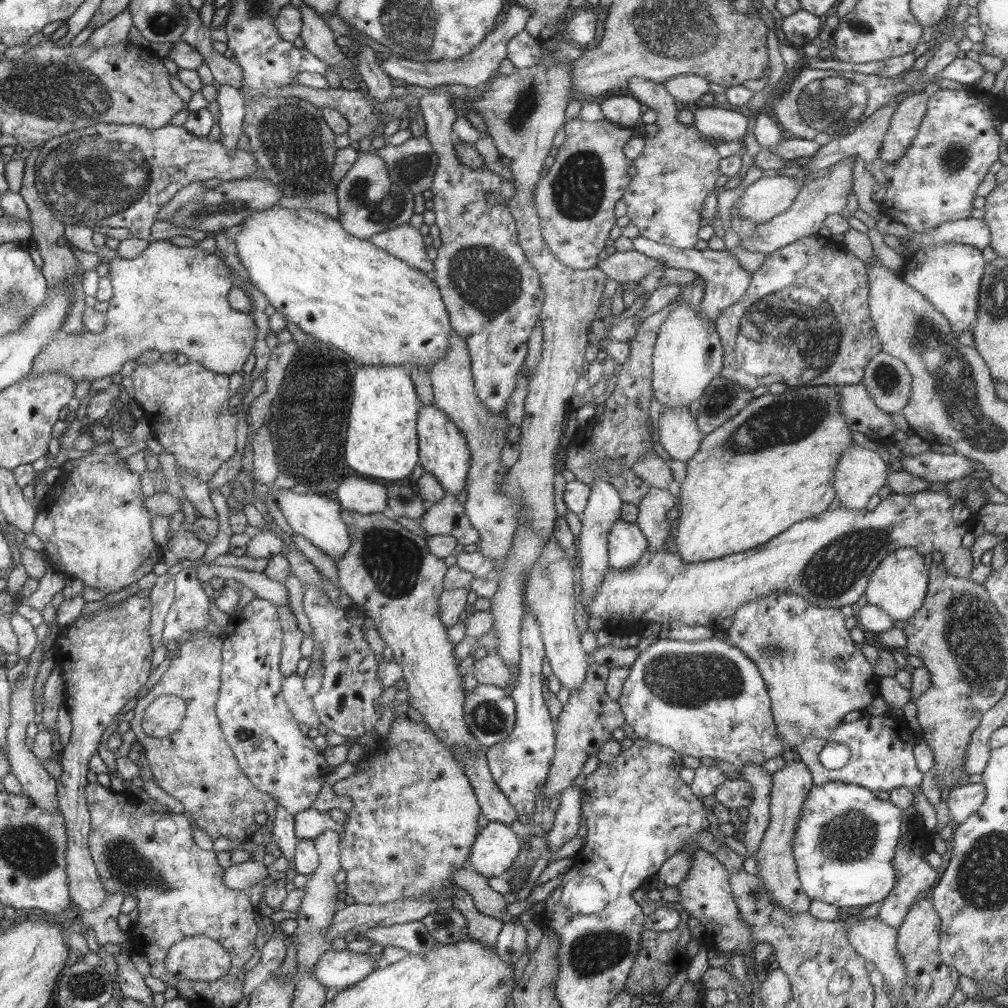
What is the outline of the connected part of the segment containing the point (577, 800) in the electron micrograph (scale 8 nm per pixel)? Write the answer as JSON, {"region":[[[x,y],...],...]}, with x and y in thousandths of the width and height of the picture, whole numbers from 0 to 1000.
{"region":[[[562,782],[555,790],[556,800],[552,802],[550,819],[542,828],[544,845],[552,846],[556,840],[573,828],[577,807],[578,783]]]}

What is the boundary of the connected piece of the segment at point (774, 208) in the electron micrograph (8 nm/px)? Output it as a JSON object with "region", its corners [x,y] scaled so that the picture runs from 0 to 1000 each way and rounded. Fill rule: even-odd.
{"region":[[[767,172],[765,176],[756,174],[738,189],[731,202],[731,210],[755,223],[782,209],[796,185],[798,183],[787,176]]]}

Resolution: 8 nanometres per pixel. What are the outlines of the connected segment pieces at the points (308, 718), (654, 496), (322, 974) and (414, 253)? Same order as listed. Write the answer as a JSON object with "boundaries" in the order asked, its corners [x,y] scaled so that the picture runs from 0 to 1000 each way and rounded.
{"boundaries":[[[[296,668],[282,671],[279,688],[296,715],[300,715],[306,723],[317,720],[318,713],[314,703],[311,701],[311,690],[304,687],[302,671],[298,671]]],[[[644,482],[644,487],[633,501],[633,514],[630,518],[642,534],[642,546],[651,548],[667,545],[665,532],[668,527],[662,510],[672,502],[672,495],[663,485]]],[[[343,940],[322,944],[311,960],[311,967],[323,980],[338,983],[361,972],[371,961],[377,959],[379,957],[376,957],[375,950],[370,950],[364,944],[351,945]]],[[[406,220],[389,228],[372,232],[366,239],[375,246],[390,251],[406,263],[419,267],[423,273],[429,274],[430,259],[423,254],[421,234],[417,236],[415,226],[407,224]]]]}

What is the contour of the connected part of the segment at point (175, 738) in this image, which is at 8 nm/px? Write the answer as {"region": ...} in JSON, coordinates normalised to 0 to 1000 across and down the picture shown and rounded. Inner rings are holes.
{"region":[[[204,625],[180,636],[167,665],[132,703],[134,711],[130,714],[130,723],[143,741],[155,778],[180,796],[188,813],[211,833],[224,831],[240,836],[255,832],[260,835],[270,834],[274,795],[268,788],[250,779],[244,768],[240,767],[239,758],[229,739],[223,734],[215,710],[215,693],[218,690],[222,663],[221,639],[220,633],[212,632]],[[162,688],[182,692],[186,696],[186,707],[175,726],[163,732],[153,732],[142,725],[140,714],[147,699]],[[257,807],[265,809],[265,817],[254,816],[253,808]]]}

